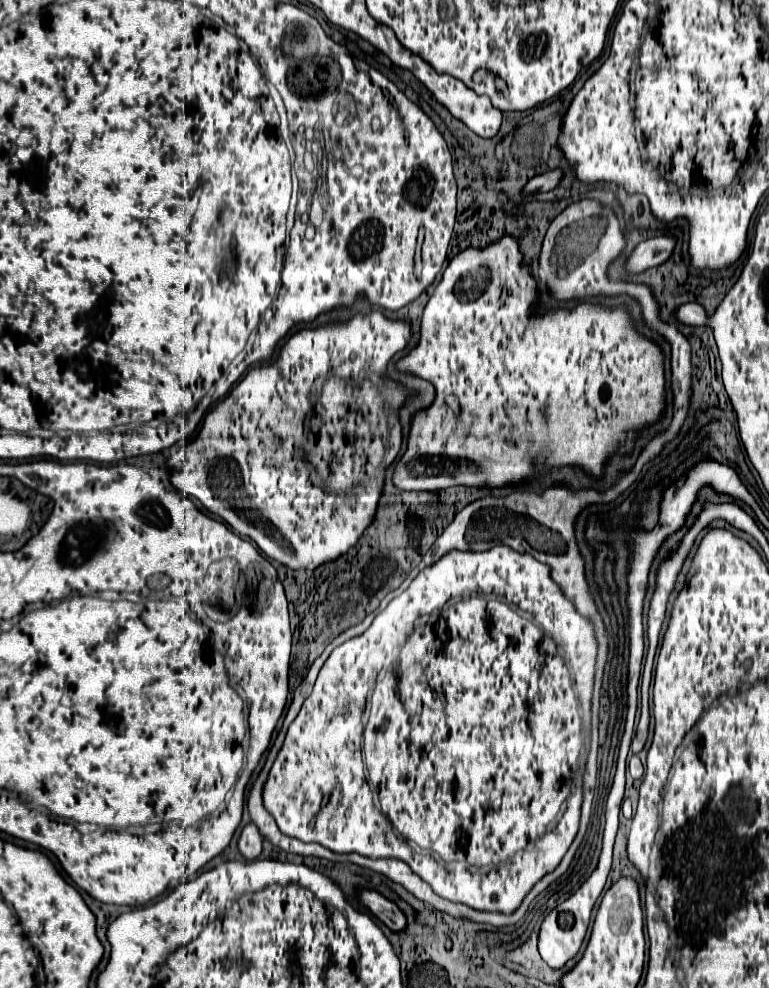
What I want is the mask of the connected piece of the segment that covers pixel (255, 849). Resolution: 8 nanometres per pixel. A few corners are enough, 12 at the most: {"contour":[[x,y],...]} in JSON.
{"contour":[[244,826],[238,848],[246,860],[262,852],[262,836],[256,826]]}

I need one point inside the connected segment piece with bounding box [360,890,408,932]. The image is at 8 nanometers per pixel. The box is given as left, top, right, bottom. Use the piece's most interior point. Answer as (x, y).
(386, 911)

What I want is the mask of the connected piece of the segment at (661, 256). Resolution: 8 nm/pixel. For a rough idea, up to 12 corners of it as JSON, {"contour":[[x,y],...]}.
{"contour":[[674,236],[644,240],[626,266],[636,274],[666,262]]}

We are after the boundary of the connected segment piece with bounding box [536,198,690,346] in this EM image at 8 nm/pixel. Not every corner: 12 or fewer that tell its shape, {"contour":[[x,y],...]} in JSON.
{"contour":[[592,198],[552,220],[536,276],[558,300],[630,294],[670,346],[648,284],[608,276],[626,234]]}

